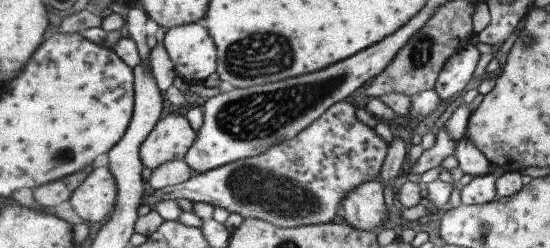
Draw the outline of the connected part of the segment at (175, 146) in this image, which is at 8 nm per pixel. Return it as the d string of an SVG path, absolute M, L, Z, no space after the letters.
M168 114L154 124L138 146L138 160L151 171L164 162L183 160L194 140L195 134L185 116Z

